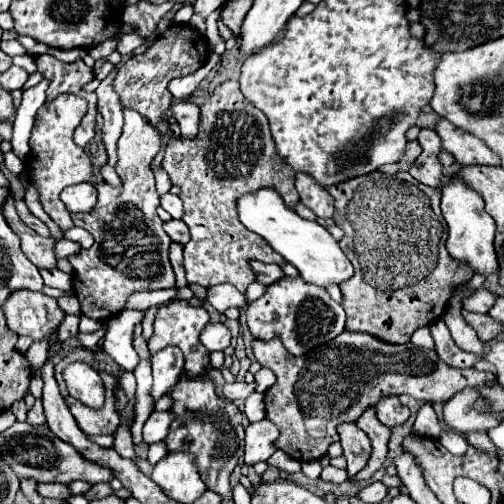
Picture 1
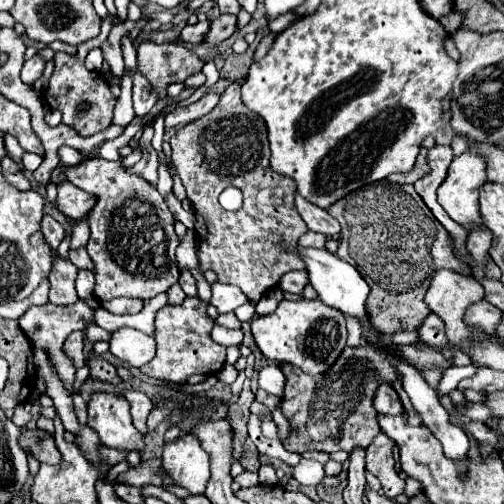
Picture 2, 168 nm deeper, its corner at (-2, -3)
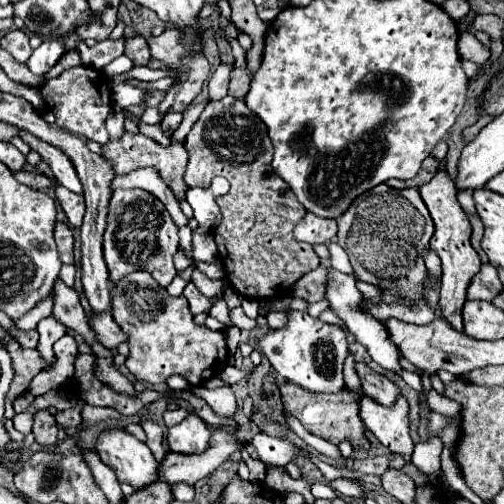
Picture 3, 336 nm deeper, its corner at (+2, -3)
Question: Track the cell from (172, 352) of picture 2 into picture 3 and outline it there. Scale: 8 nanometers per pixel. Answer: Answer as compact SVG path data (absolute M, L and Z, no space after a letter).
M138 270L120 278L112 286L110 296L112 316L116 324L130 336L130 356L126 360L126 368L136 376L136 380L160 384L166 382L168 376L180 374L190 384L198 386L212 376L218 376L228 364L226 336L212 332L206 326L196 326L188 300L184 296L170 296L150 272Z

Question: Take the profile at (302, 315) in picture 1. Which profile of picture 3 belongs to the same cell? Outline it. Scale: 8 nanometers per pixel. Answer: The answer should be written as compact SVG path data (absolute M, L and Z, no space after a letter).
M292 310L288 314L288 326L282 330L272 330L266 334L258 346L264 356L270 360L278 376L302 386L308 392L338 394L344 388L344 360L348 356L346 332L340 326L326 324L318 318L312 318L306 312Z

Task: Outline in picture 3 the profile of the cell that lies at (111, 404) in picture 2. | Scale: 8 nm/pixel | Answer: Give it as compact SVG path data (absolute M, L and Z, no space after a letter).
M122 428L100 434L96 446L102 462L116 472L120 484L130 484L134 490L142 490L158 480L160 464L150 448Z

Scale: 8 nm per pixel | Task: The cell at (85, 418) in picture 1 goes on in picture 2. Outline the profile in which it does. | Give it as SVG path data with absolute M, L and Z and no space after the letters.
M75 394L73 396L73 402L74 412L76 412L76 418L78 418L78 422L80 422L82 426L86 426L88 419L87 403L83 400L83 398L79 394Z

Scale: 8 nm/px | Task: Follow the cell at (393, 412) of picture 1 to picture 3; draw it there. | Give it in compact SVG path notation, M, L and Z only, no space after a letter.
M356 364L354 368L356 368L356 374L358 374L360 382L362 382L362 390L368 396L372 396L376 402L392 404L392 400L396 400L396 396L400 394L396 384L392 384L386 376L374 372L366 364Z

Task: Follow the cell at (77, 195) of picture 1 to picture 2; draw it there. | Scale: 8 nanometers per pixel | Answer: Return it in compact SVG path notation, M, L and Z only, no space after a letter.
M64 180L58 184L58 198L56 198L56 206L62 214L66 214L68 218L80 220L84 218L92 208L94 208L96 200L92 194L82 192L80 188L76 188L72 182Z

